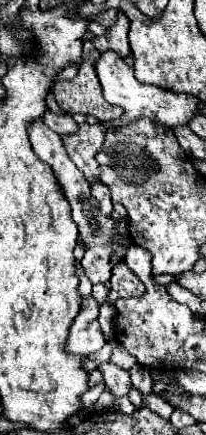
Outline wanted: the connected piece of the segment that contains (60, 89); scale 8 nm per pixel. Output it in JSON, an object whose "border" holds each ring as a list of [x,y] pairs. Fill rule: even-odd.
{"border":[[[83,42],[83,62],[79,66],[79,74],[73,80],[55,82],[53,94],[59,108],[67,114],[85,114],[95,116],[101,122],[111,122],[123,114],[121,108],[111,108],[103,100],[101,84],[95,76],[95,60],[99,52],[95,50],[93,42]]]}

